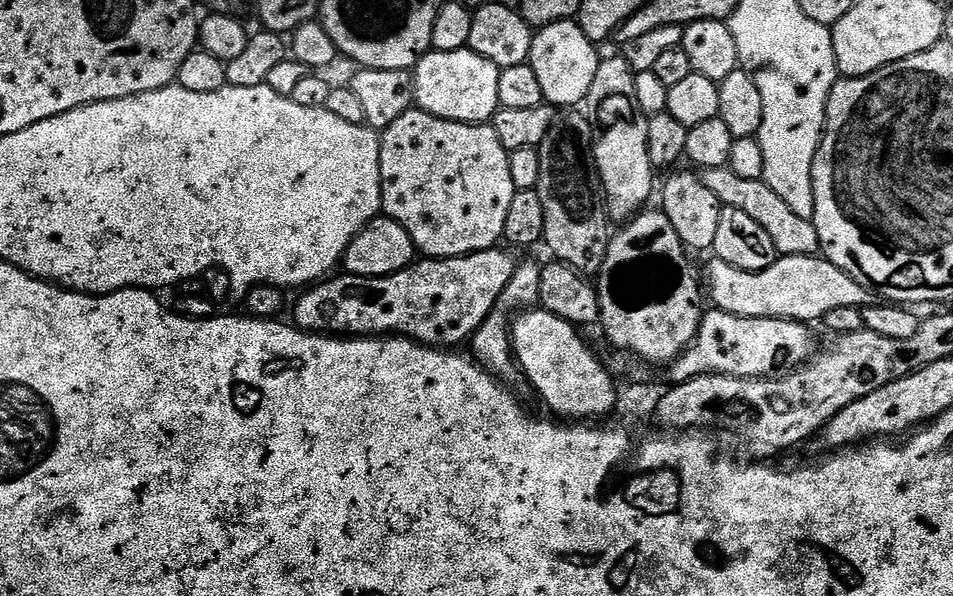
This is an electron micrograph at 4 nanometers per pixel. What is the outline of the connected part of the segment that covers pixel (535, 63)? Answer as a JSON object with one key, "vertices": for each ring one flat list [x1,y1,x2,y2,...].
{"vertices":[[575,19,554,22,533,35,527,64,538,77,547,103,560,110,572,110,583,105,586,94,590,94,594,74,598,74,602,59,601,53,596,53,596,48,597,45,590,38,586,38]]}

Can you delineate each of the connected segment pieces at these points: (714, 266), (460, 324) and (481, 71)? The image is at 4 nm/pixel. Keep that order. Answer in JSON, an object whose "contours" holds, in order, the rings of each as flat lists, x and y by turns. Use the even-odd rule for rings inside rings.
{"contours":[[[823,255,780,256,761,272,743,272,726,262,712,258,708,264,706,292,712,295,717,309,746,318,778,318,801,322,823,321,830,310,841,306,863,309,871,305,874,294,866,286,854,282,846,270,838,270]],[[499,247,487,248,484,252,472,252,469,256,452,256,448,260,437,260,435,258,417,259,408,268,398,270,389,276,349,276,347,274,333,275,331,278,325,279,323,282,317,283,315,286,309,287,303,293,304,297,296,304,296,320,295,327,303,328,306,332,314,332,317,334,347,334,353,336,406,336,409,340,417,340,420,344,427,344,430,348,443,348,445,350,455,349,460,343,471,341,472,335,482,326,482,322,486,322,486,318,496,309,498,298,502,294,502,290,506,290,506,285,510,283,510,278,514,278,514,270,518,263,517,257,512,257,511,251,500,252]],[[471,48,437,52,429,50,420,57,412,78,412,94,417,109,443,120,463,124,487,124,500,108,498,78,500,70,490,58,474,54]]]}

